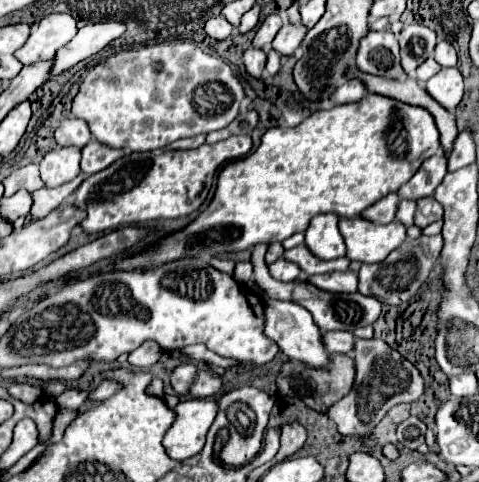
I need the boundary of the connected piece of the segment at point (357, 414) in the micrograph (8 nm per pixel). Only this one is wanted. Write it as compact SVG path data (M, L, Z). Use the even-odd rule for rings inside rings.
M371 338L371 340L357 340L355 342L355 386L351 394L341 398L331 410L329 418L335 420L341 434L361 436L363 446L371 448L371 432L379 424L379 420L387 414L389 406L401 404L401 402L417 402L425 392L425 382L415 364L405 360L397 350L393 350L383 340Z

